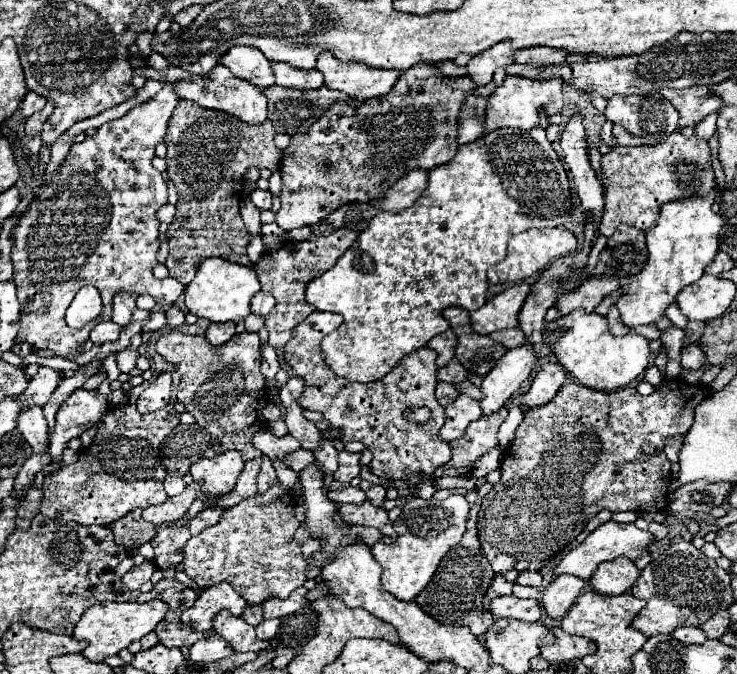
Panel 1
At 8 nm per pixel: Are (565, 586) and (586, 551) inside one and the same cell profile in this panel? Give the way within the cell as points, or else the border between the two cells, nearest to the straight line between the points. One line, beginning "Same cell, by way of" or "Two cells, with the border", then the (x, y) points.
Two cells, with the border (553, 579), (559, 579), (559, 576), (564, 575), (573, 575), (577, 576), (577, 578), (580, 578), (581, 580), (584, 580), (584, 583), (588, 583)

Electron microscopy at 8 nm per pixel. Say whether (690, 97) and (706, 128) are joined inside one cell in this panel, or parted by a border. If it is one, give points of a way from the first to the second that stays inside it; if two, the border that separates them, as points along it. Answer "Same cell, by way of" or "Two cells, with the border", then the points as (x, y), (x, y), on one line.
Two cells, with the border (695, 127), (700, 121), (703, 121), (705, 119), (705, 116), (710, 115), (711, 112), (718, 113)

